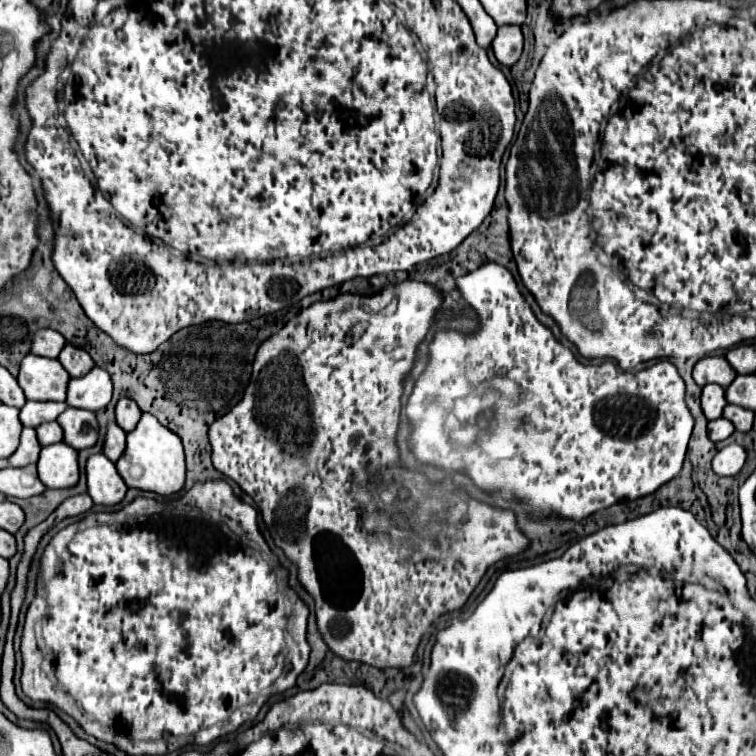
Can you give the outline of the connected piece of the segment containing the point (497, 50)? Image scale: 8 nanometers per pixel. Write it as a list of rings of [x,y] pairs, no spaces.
[[[505,25],[499,27],[497,37],[493,39],[493,53],[495,59],[505,65],[505,67],[513,67],[523,51],[523,35],[521,29],[515,25]]]

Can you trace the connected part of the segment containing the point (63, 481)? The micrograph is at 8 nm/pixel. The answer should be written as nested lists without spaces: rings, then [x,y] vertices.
[[[55,443],[41,449],[41,457],[37,463],[39,479],[49,489],[69,489],[79,481],[79,465],[77,451],[67,447],[67,443]]]

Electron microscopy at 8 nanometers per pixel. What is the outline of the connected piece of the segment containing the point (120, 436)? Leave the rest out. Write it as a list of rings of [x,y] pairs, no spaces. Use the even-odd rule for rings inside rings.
[[[111,423],[107,429],[103,453],[109,457],[109,461],[117,463],[117,459],[123,455],[123,451],[125,451],[125,431],[117,423]]]

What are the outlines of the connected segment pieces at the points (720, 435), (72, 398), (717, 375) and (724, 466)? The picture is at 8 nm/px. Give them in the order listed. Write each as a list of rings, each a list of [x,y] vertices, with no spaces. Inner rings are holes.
[[[719,417],[719,419],[715,419],[715,421],[709,421],[709,439],[713,441],[713,443],[717,443],[717,441],[725,441],[733,431],[735,431],[735,427],[733,427],[733,423],[729,423],[727,419],[723,419],[723,417]]]
[[[93,367],[85,377],[77,377],[69,381],[67,391],[67,405],[77,409],[99,411],[107,407],[111,401],[111,377],[101,367]]]
[[[719,355],[699,359],[693,369],[693,379],[699,387],[705,387],[709,383],[729,387],[735,377],[737,377],[737,373],[733,371],[733,367],[727,363],[725,357],[719,357]]]
[[[731,443],[731,445],[723,447],[715,455],[715,459],[713,459],[713,471],[717,475],[737,475],[741,471],[745,459],[747,459],[745,449],[741,445],[737,445],[737,443]]]

